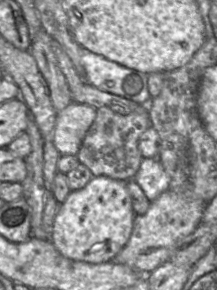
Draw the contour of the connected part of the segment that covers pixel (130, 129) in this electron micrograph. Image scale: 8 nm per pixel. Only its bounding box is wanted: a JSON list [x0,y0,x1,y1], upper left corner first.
[78,105,151,180]

